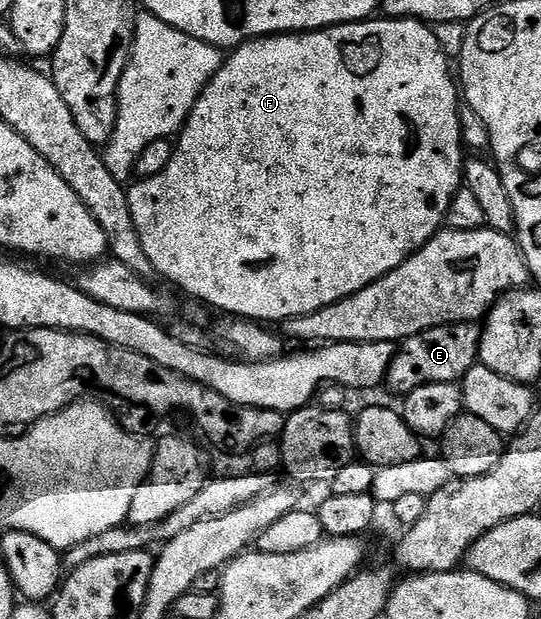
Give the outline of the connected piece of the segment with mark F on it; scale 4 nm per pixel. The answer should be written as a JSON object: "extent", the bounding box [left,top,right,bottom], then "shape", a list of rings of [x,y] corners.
{"extent":[128,19,464,323],"shape":[[[409,19],[378,20],[353,21],[350,25],[333,25],[331,29],[316,29],[308,33],[280,33],[272,37],[247,39],[223,60],[220,71],[216,71],[214,78],[206,84],[202,97],[192,107],[186,124],[182,127],[182,132],[177,134],[176,140],[173,142],[171,162],[159,174],[152,175],[151,178],[135,180],[128,189],[132,223],[136,223],[136,231],[140,235],[144,255],[148,255],[154,272],[159,278],[167,277],[172,284],[179,285],[188,296],[195,297],[196,300],[203,301],[204,304],[211,305],[214,309],[223,309],[226,315],[233,315],[238,319],[249,319],[259,323],[274,323],[270,321],[284,323],[289,317],[308,315],[312,311],[320,311],[320,307],[328,307],[348,295],[356,295],[356,291],[376,283],[376,279],[380,279],[384,275],[388,275],[396,267],[400,267],[400,263],[404,263],[416,250],[427,245],[439,233],[443,228],[450,200],[457,195],[459,189],[463,188],[464,185],[462,180],[464,146],[462,144],[460,115],[458,114],[460,89],[456,84],[455,74],[454,77],[450,74],[452,61],[441,50],[433,28],[427,25],[426,22]]]}

